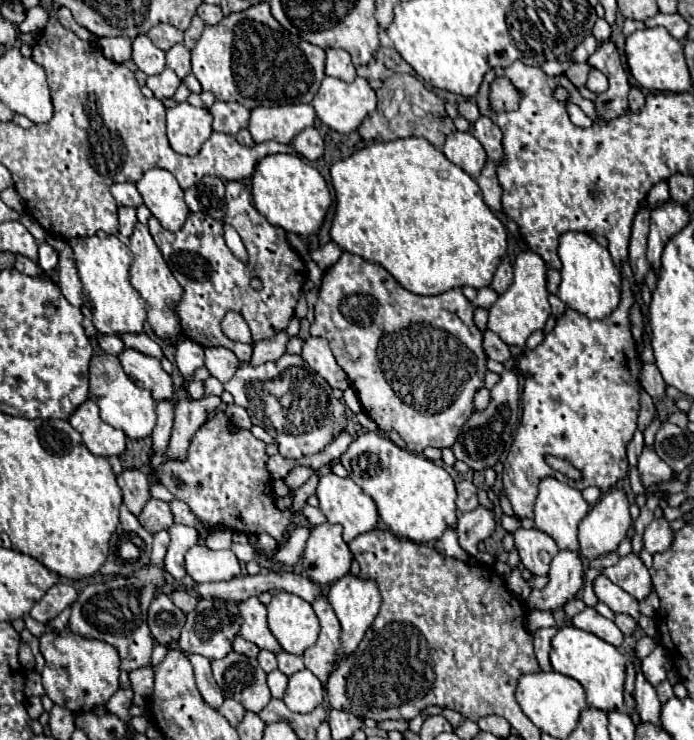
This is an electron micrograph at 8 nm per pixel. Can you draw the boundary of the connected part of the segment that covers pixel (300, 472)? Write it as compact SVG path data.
M301 466L301 468L293 468L293 470L289 472L289 476L285 478L285 482L287 482L289 488L295 492L299 486L305 484L305 480L307 480L311 474L313 474L311 468L305 468L305 466Z

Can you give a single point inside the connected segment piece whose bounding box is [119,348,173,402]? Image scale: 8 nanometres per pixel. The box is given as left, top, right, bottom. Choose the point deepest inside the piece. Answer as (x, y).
(146, 371)

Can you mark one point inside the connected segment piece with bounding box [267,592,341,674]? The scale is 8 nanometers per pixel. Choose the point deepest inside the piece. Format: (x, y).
(292, 622)

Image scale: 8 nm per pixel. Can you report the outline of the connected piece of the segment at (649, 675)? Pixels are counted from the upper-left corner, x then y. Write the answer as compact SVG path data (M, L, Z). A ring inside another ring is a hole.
M657 646L647 658L641 660L641 672L653 686L661 684L667 678L667 668L671 666L663 646Z

